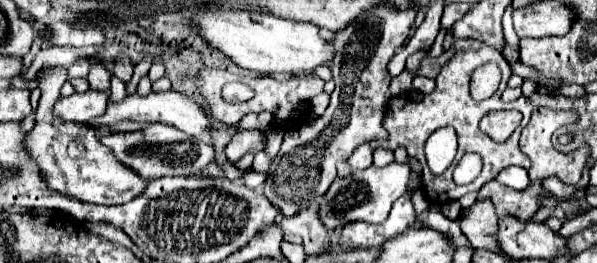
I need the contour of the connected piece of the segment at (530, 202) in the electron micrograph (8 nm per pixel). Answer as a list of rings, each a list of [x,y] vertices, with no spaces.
[[[529,172],[529,180],[531,184],[525,190],[513,190],[495,180],[487,182],[481,188],[479,198],[491,198],[499,216],[511,214],[519,220],[529,220],[541,208],[541,200],[551,198],[547,188],[543,188],[545,178],[539,176],[539,172]]]

